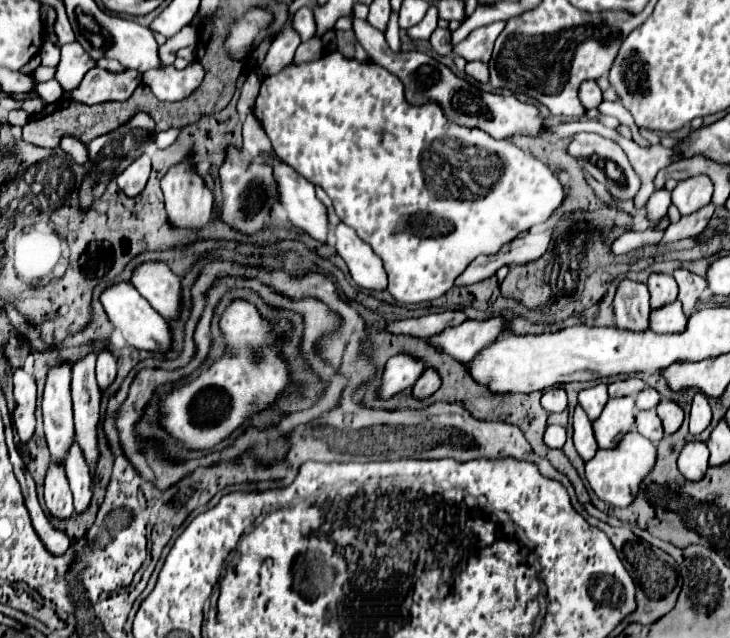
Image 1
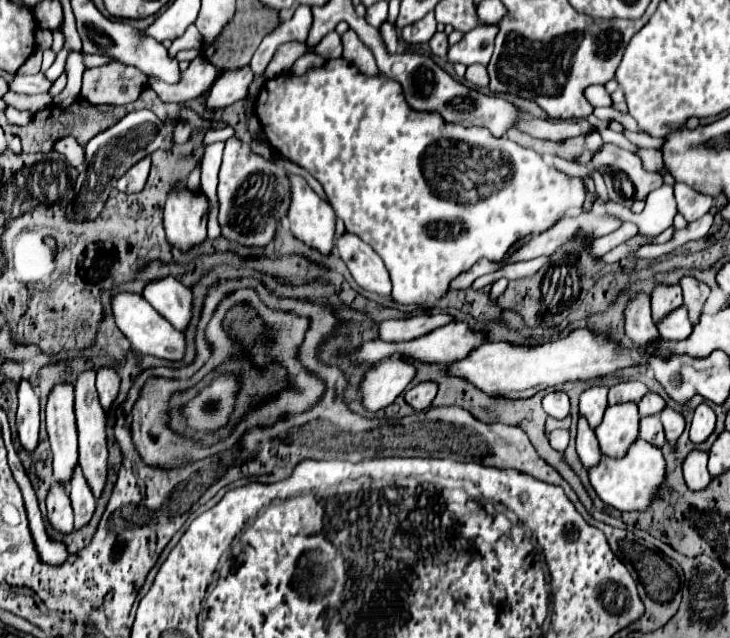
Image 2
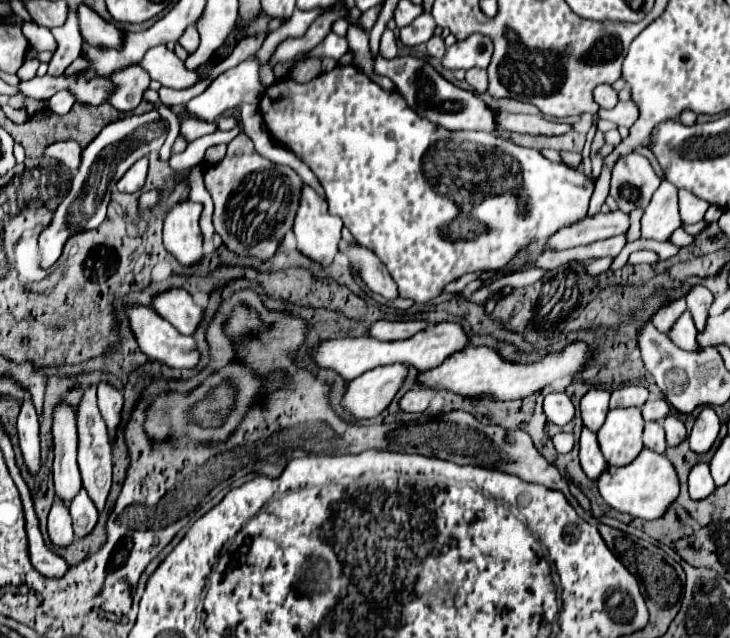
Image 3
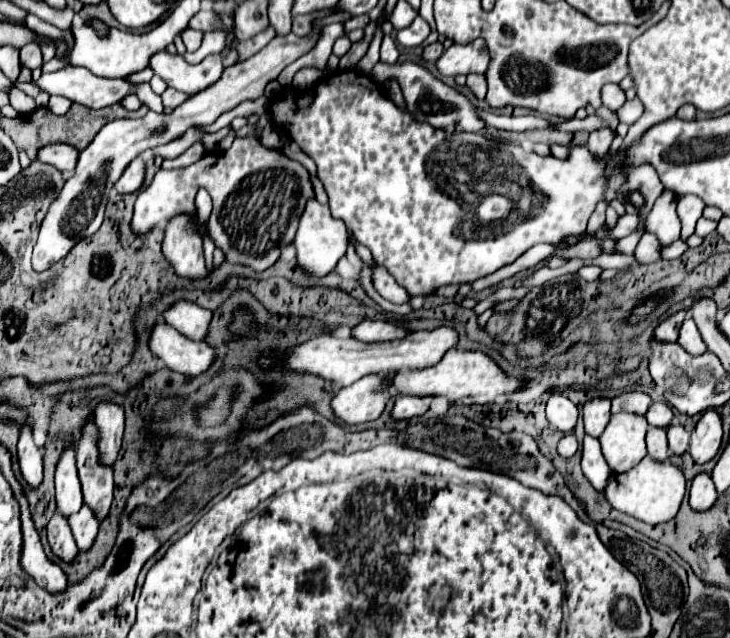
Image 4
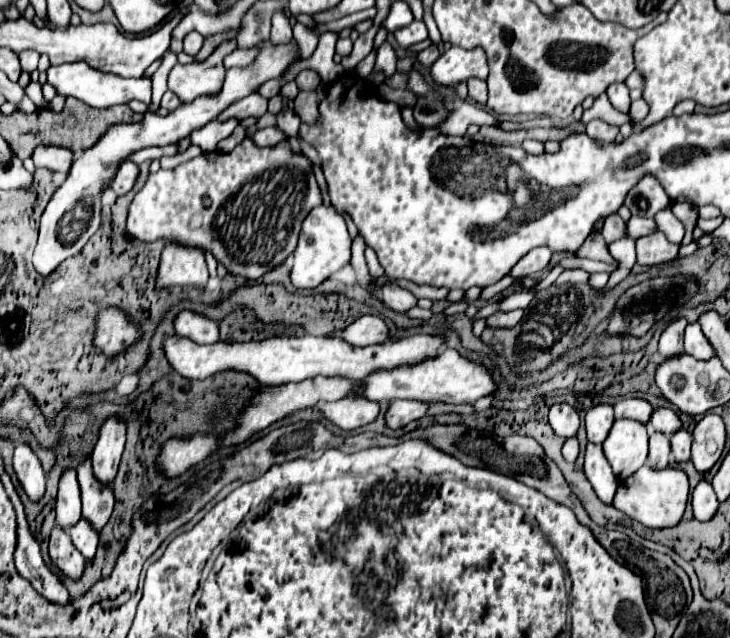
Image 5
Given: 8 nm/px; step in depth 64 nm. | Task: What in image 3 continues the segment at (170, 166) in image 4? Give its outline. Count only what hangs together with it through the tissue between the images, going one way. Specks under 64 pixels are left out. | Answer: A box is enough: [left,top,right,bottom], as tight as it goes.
[170,127,240,170]

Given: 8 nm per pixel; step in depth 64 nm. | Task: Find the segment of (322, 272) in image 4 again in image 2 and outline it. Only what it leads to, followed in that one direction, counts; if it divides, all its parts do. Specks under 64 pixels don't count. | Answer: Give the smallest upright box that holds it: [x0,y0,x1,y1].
[288,174,334,254]

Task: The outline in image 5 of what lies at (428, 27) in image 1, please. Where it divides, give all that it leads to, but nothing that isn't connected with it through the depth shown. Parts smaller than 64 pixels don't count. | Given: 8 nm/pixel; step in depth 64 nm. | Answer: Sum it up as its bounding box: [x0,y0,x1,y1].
[394,20,428,48]

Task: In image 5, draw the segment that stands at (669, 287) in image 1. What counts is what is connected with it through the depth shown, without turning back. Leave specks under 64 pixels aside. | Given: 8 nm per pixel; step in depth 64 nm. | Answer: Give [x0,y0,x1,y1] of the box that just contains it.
[658,318,688,358]

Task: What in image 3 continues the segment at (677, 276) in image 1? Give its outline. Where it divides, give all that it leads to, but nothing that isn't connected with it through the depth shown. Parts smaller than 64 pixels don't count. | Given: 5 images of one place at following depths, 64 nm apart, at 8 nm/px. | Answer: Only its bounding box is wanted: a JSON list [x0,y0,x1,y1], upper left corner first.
[686,284,712,330]

